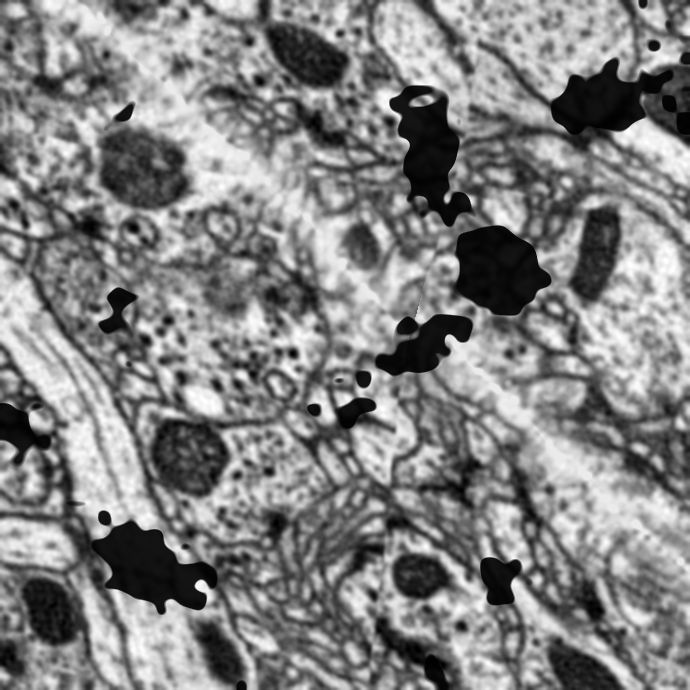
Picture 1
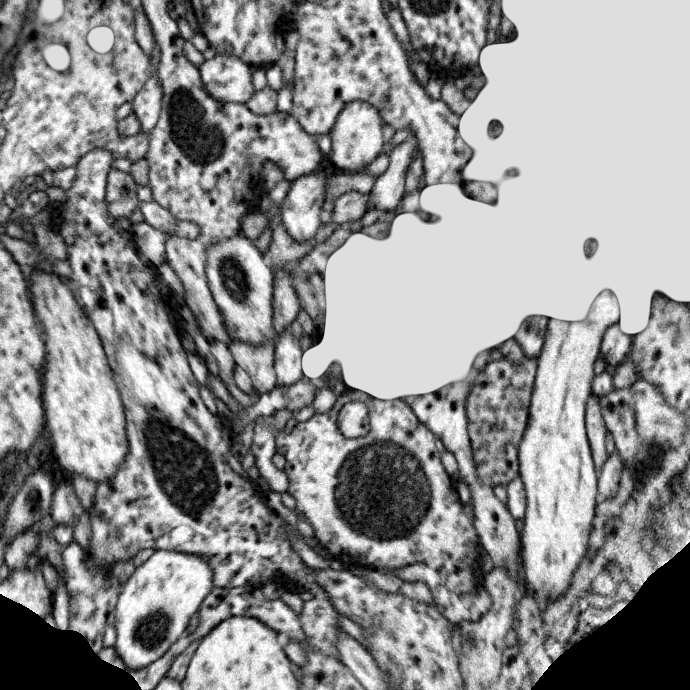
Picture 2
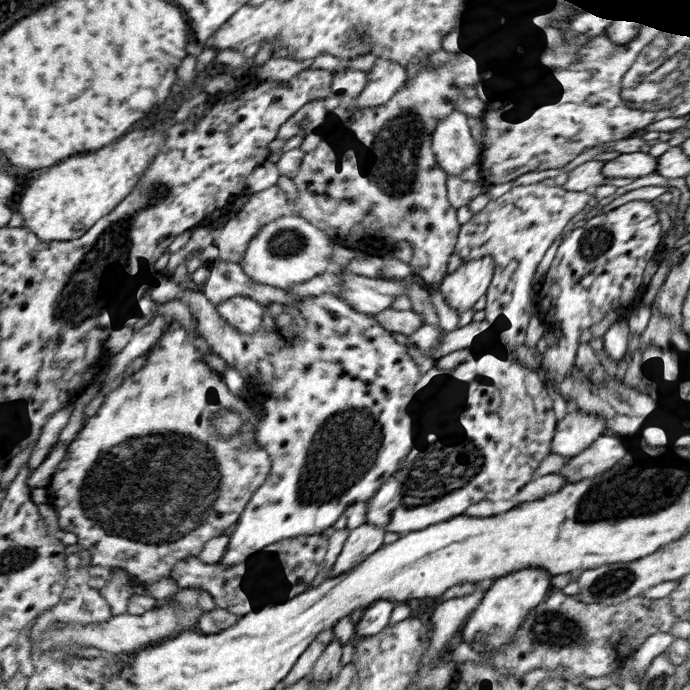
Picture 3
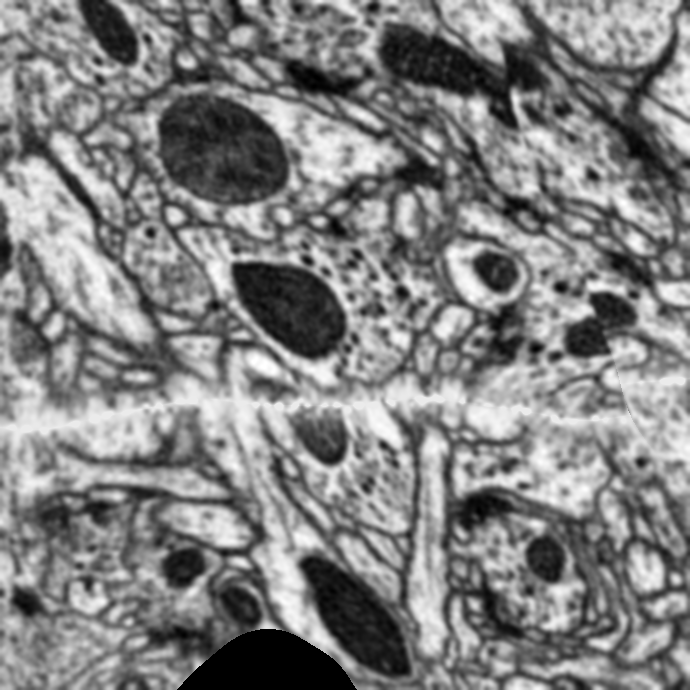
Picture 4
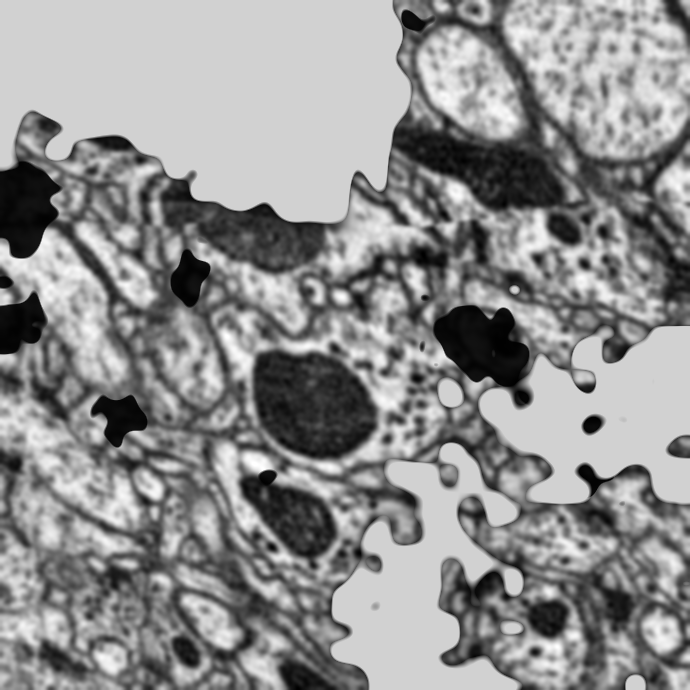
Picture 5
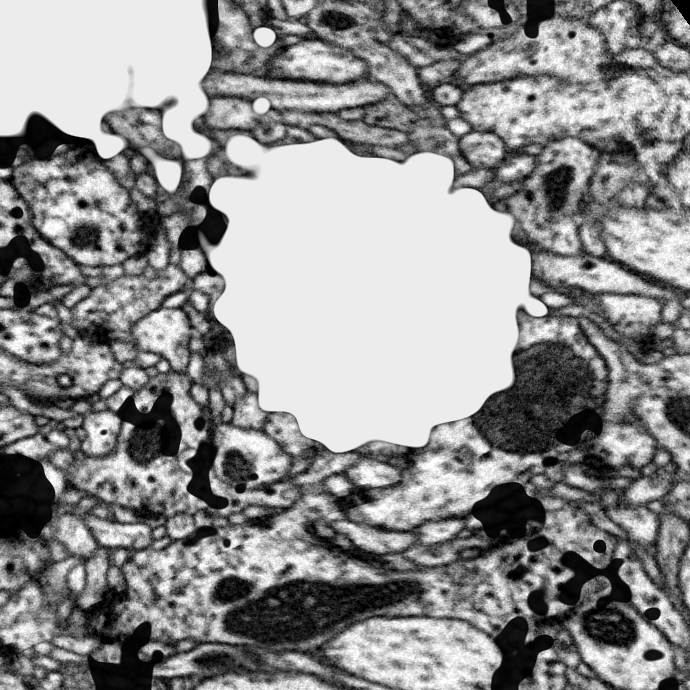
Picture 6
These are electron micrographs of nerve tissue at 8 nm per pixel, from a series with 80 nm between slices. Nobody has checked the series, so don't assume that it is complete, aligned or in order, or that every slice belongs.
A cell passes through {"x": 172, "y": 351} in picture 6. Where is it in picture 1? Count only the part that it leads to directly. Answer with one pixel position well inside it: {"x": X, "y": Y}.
{"x": 383, "y": 456}

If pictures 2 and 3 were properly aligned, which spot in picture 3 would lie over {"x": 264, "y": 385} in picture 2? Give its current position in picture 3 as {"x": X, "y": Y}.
{"x": 213, "y": 294}

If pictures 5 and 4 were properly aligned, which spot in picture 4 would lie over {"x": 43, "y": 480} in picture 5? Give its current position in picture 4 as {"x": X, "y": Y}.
{"x": 11, "y": 413}

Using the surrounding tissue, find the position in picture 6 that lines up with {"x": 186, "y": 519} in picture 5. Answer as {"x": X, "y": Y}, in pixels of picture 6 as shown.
{"x": 423, "y": 141}

